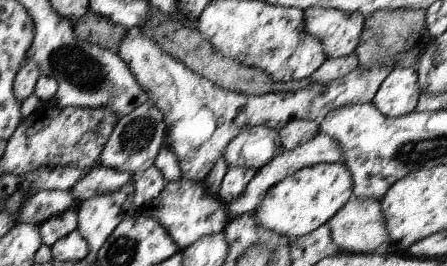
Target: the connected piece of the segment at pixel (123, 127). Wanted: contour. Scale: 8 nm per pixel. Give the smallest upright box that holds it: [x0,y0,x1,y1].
[99,99,166,178]

